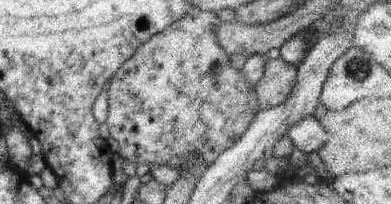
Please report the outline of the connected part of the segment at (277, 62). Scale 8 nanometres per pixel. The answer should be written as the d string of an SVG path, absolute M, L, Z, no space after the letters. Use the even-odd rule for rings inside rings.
M267 58L263 75L256 85L259 110L281 105L296 83L298 66L279 58Z

